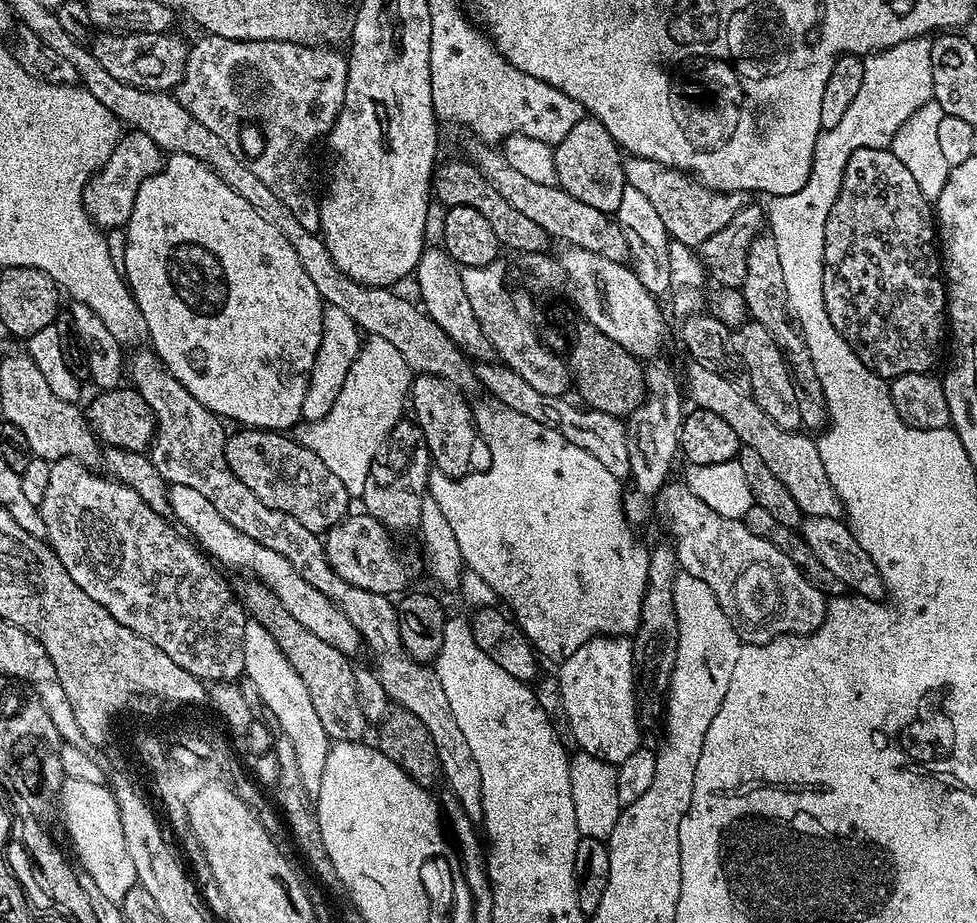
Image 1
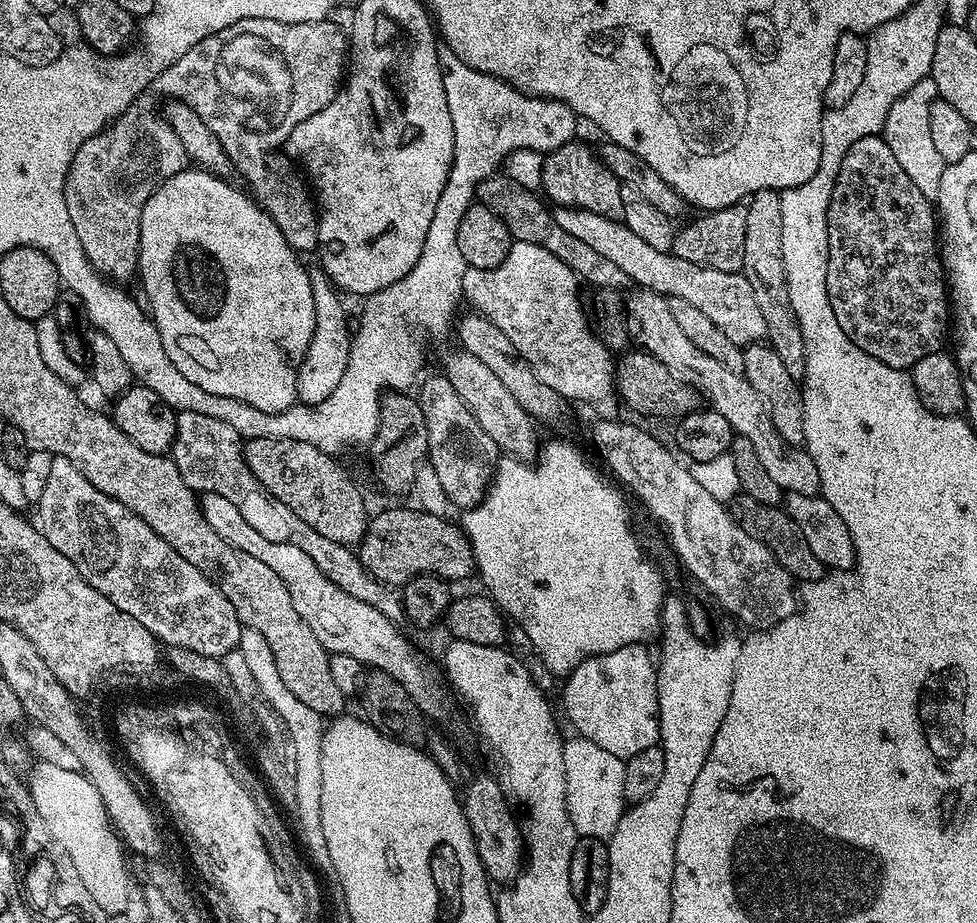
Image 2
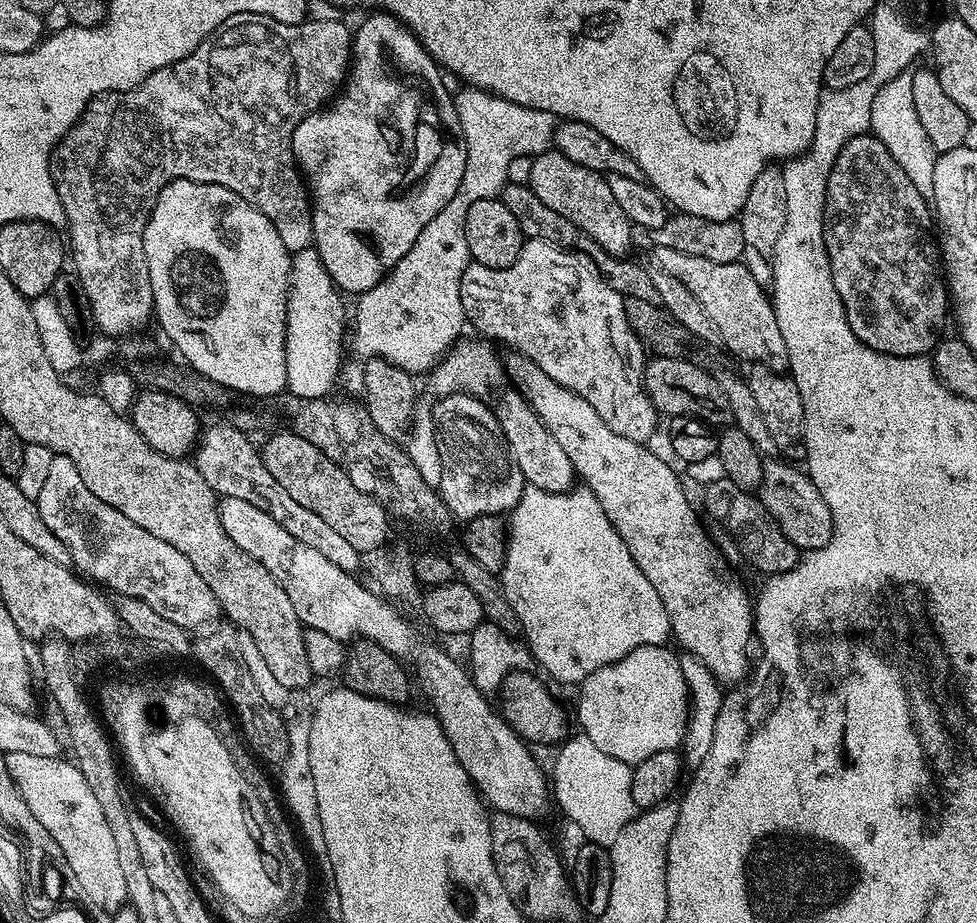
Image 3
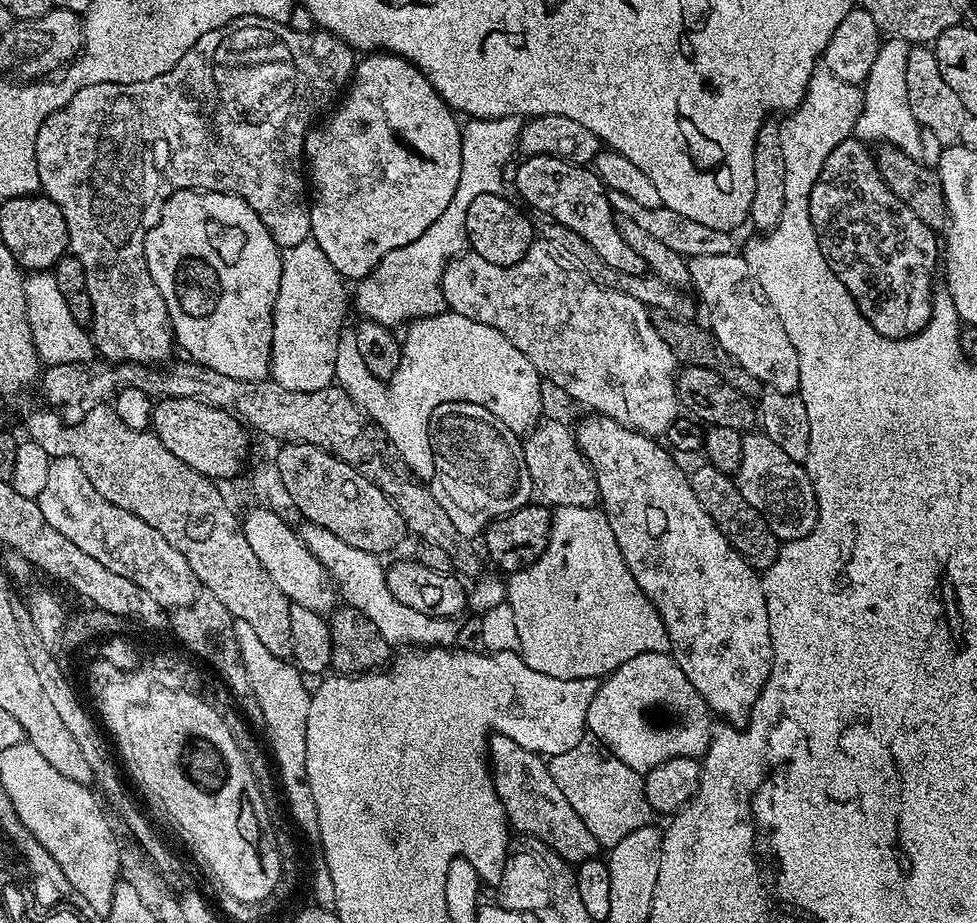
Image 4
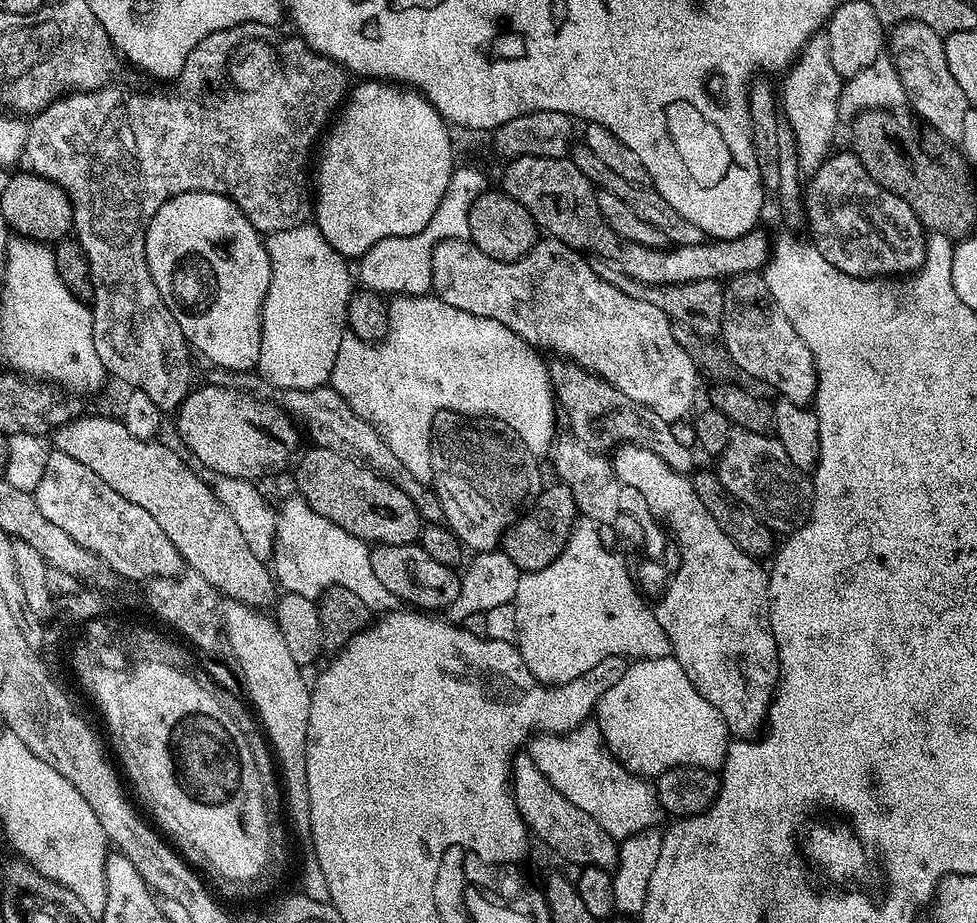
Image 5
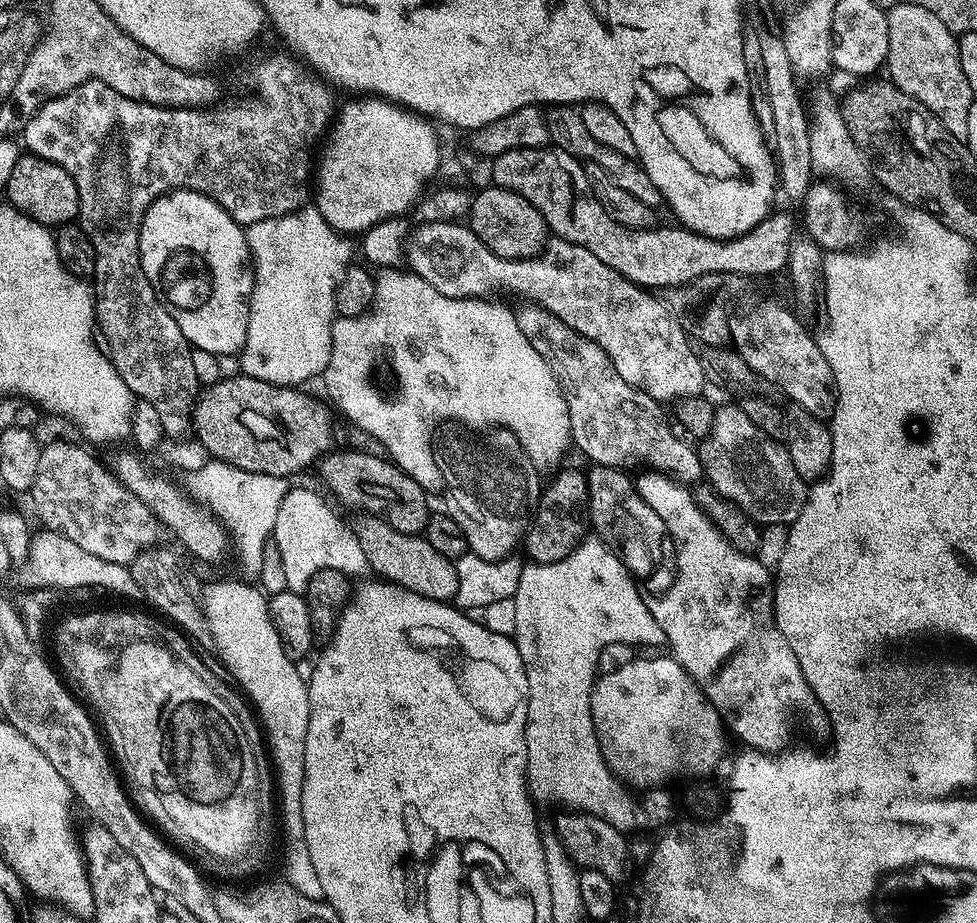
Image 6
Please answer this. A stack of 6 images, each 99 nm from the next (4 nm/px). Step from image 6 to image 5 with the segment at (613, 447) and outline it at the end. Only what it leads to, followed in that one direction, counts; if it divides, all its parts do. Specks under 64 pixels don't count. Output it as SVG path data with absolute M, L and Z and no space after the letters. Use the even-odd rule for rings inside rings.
M560 358L551 365L550 375L555 399L562 409L562 416L568 419L571 435L593 450L608 450L622 444L637 444L662 458L666 466L675 472L685 474L693 471L693 449L682 446L671 434L669 421L658 418L658 414L646 408L637 407L626 394L612 384L601 382L579 365ZM612 444L612 445L611 445ZM609 447L609 448L608 448ZM608 448L608 449L604 449Z

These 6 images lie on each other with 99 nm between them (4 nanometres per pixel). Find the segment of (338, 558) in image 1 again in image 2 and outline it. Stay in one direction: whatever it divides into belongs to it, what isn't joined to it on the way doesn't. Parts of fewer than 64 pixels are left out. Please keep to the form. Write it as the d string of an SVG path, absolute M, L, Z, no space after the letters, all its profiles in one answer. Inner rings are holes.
M415 506L409 508L388 508L371 517L368 529L358 545L358 555L362 566L375 580L391 586L402 586L410 578L415 576L438 576L441 580L455 582L463 576L473 575L476 572L476 559L472 553L472 547L468 541L468 535L464 533L459 523L451 524L451 519L443 516L434 516L421 512Z

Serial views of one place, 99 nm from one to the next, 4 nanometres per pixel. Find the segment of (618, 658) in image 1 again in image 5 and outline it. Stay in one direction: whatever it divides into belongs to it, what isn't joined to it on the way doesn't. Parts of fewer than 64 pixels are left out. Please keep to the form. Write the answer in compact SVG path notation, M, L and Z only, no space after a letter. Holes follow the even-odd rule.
M640 658L629 663L622 678L618 678L618 682L614 682L614 686L610 686L596 703L594 723L600 728L605 745L616 761L635 776L645 778L661 776L671 768L719 769L730 743L730 733L722 714L718 714L718 710L694 690L682 666L671 658Z

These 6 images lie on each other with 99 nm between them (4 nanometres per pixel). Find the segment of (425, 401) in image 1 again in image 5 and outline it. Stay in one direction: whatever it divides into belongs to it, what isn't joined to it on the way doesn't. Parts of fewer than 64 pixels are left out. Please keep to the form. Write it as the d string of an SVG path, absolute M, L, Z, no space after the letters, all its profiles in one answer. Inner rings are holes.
M436 412L432 419L432 483L436 497L440 500L440 505L444 511L443 519L446 521L447 527L455 532L460 543L465 549L471 550L473 553L493 551L503 541L504 532L515 524L525 512L528 511L533 500L540 495L542 491L542 483L540 484L540 468L537 457L524 443L522 438L518 438L518 434L514 434L514 430L508 426L506 422L502 422L493 416L477 416L475 414L465 414L462 412Z

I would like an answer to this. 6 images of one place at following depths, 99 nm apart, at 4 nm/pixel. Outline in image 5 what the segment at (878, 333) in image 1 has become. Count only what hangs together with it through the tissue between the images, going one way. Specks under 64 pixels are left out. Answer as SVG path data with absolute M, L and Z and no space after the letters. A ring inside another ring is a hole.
M833 151L827 160L815 165L812 181L803 189L806 231L812 247L848 276L885 278L891 272L911 273L924 261L924 225L902 198L866 174L866 166L855 151L847 151Z

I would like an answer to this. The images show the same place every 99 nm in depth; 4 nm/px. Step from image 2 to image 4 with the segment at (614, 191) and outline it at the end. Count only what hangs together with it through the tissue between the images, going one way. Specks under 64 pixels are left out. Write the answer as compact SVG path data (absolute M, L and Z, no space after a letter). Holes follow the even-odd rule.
M530 156L518 163L514 190L533 213L541 212L541 217L556 220L566 226L566 230L574 230L574 234L585 240L604 264L622 270L622 274L643 276L648 272L646 262L622 242L622 234L616 229L612 203L608 200L609 189L591 167L571 164L553 156Z

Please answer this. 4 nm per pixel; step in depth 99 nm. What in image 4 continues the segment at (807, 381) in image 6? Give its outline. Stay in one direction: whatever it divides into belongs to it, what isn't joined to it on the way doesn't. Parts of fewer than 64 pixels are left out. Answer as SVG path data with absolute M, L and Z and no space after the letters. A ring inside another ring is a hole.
M739 254L731 256L693 256L688 260L688 278L708 303L712 315L710 331L726 350L742 366L750 370L761 385L773 392L795 393L800 386L798 350L786 330L782 330L782 318L766 298L755 267L747 264Z

